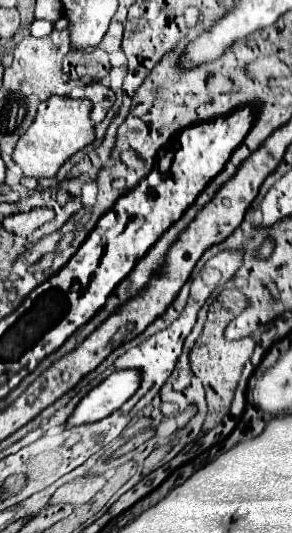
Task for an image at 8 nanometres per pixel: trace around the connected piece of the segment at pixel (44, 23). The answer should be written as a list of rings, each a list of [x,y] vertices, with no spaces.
[[[37,19],[31,25],[31,35],[33,37],[45,37],[51,31],[53,31],[53,21],[47,21],[47,19]]]

